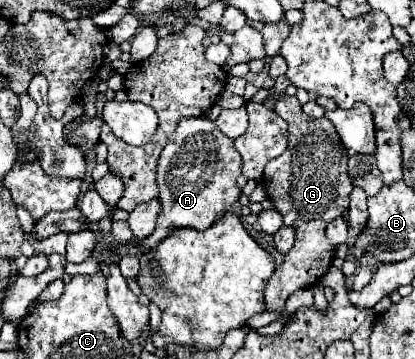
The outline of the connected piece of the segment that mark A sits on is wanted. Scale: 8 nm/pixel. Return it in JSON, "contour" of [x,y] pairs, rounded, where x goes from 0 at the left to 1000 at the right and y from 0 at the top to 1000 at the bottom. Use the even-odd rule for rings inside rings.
{"contour":[[[451,326],[441,331],[422,370],[407,376],[383,454],[378,454],[378,521],[388,588],[378,604],[373,643],[345,671],[320,671],[340,682],[345,699],[373,694],[383,671],[422,638],[455,632],[494,643],[518,621],[518,610],[547,588],[581,543],[571,521],[571,487],[581,482],[581,432],[561,409],[561,387],[542,382],[513,337],[499,326]]]}

